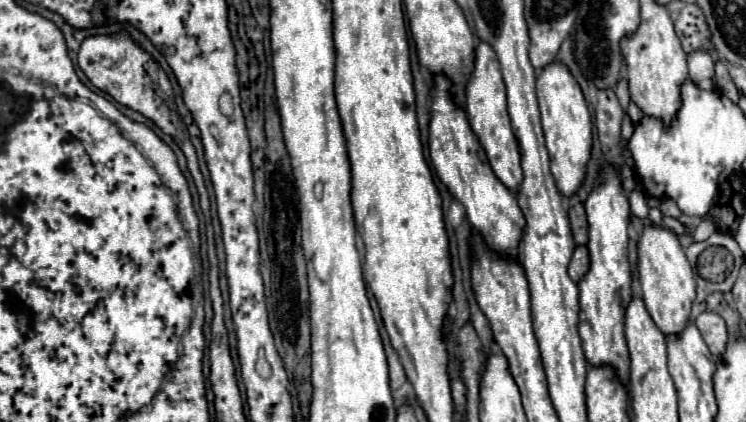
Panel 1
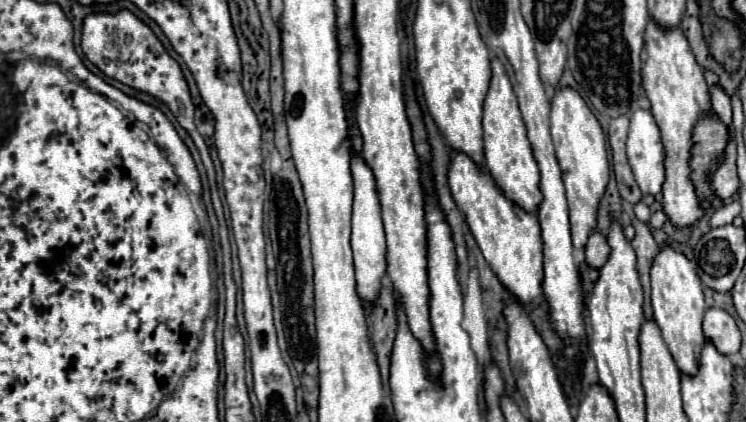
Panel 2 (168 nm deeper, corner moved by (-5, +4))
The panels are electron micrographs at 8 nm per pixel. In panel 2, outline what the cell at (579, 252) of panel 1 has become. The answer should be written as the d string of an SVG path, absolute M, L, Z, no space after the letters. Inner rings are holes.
M594 231L588 239L588 245L586 245L586 261L590 267L594 269L600 269L610 257L610 245L608 245L608 239L606 235Z

